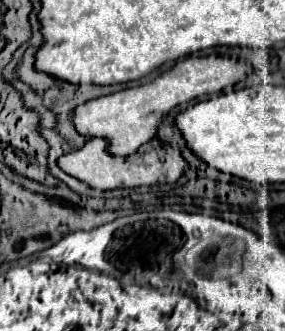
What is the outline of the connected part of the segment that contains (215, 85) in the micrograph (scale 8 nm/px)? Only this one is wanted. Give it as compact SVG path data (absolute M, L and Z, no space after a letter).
M187 57L177 61L171 69L155 77L151 83L123 89L105 97L91 99L73 109L73 125L83 137L103 137L107 141L107 153L113 157L125 157L135 153L143 143L151 141L157 127L173 107L197 99L201 95L219 93L223 87L241 81L247 73L247 65L229 57Z

